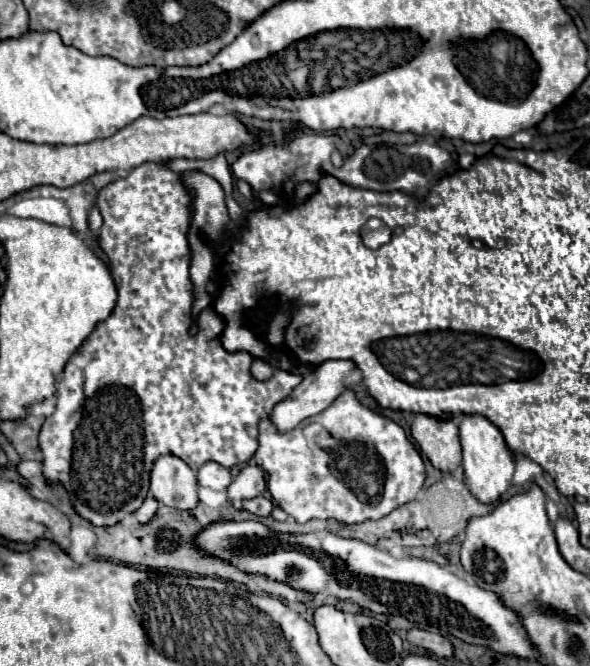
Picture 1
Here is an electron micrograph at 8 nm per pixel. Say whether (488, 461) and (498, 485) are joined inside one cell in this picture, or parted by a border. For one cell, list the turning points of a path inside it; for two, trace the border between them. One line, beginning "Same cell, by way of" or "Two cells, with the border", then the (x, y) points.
Same cell, by way of (497, 473)

